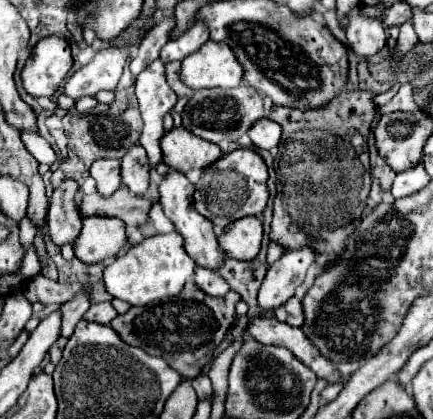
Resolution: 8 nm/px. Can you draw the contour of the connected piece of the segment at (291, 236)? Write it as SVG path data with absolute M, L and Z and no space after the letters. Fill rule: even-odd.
M350 91L334 97L318 109L286 109L274 107L270 119L280 123L282 141L278 145L278 193L274 199L274 219L270 241L284 249L312 247L318 255L328 255L334 263L342 251L348 235L354 231L354 217L362 215L364 201L370 193L370 161L368 161L368 133L372 119L380 113L372 91Z

